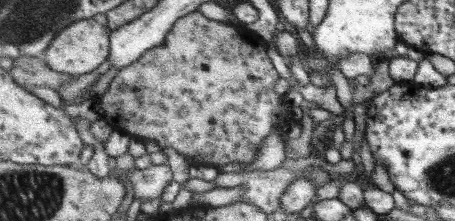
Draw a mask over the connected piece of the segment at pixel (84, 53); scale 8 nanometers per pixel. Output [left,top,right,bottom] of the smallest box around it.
[43,19,111,76]

